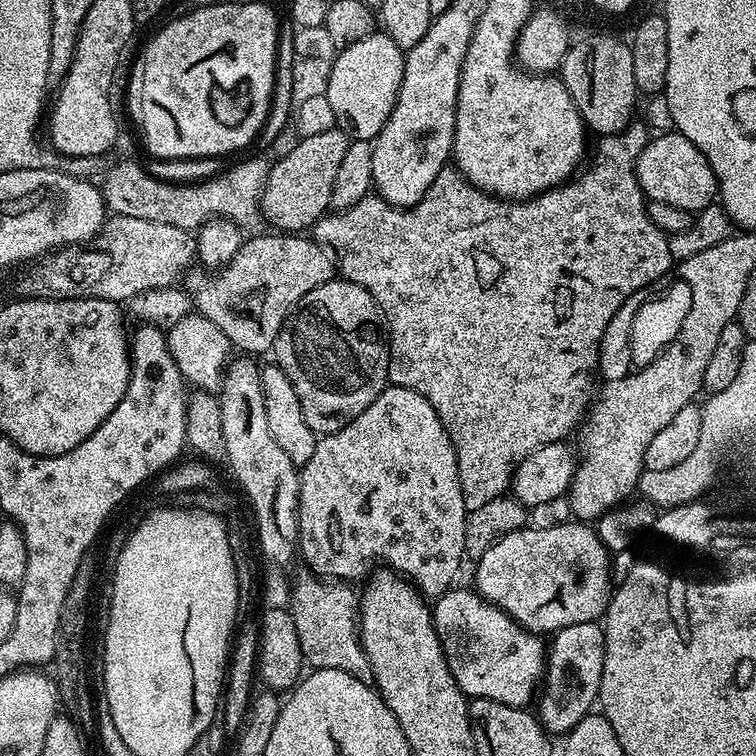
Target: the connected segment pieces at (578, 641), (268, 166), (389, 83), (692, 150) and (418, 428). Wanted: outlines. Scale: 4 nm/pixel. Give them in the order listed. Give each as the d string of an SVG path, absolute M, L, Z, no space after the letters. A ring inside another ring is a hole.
M595 620L578 622L555 632L551 640L546 648L546 671L538 692L538 719L544 725L545 732L566 734L593 711L600 695L604 669L604 629Z
M252 156L196 184L171 184L154 178L143 163L124 160L109 170L102 183L104 206L112 216L146 218L146 222L166 222L166 226L189 230L198 230L208 220L219 219L233 220L241 229L248 230L251 224L261 223L262 220L260 196L264 193L264 183L273 166L273 161L267 158Z
M380 30L362 38L362 42L354 42L354 46L337 51L327 95L330 98L330 107L334 110L336 127L342 129L352 140L375 141L382 126L386 126L386 118L390 118L394 102L398 98L398 90L402 86L405 55L405 49L394 46L392 39Z
M668 130L665 136L653 135L649 139L636 160L636 177L648 200L667 202L670 206L678 206L678 210L693 214L713 204L718 196L716 175L710 162L706 162L702 150L698 150L694 142L675 130Z
M389 386L385 388L358 418L351 420L342 430L321 435L314 446L310 462L299 469L300 473L300 543L299 555L309 564L311 571L321 578L331 578L336 582L363 581L373 571L375 564L384 563L393 573L407 578L425 598L435 598L449 591L457 583L456 575L460 572L460 563L466 560L464 543L466 542L466 518L468 511L464 505L462 486L458 478L458 458L450 442L450 434L444 429L444 423L438 418L434 406L409 388Z

